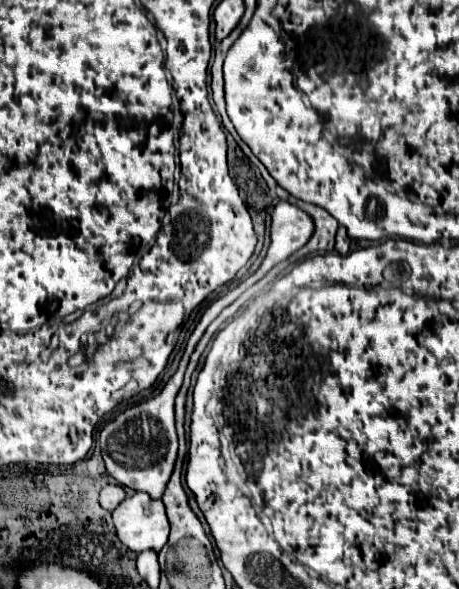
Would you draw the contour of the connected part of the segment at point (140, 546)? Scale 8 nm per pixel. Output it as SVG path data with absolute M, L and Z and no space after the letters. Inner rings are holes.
M137 492L129 498L125 498L113 512L113 524L115 524L115 534L121 540L123 546L127 546L131 552L141 554L143 550L155 550L159 552L169 536L169 522L165 516L165 508L161 500L149 500L149 496Z

